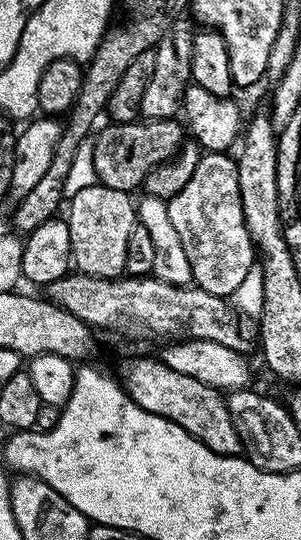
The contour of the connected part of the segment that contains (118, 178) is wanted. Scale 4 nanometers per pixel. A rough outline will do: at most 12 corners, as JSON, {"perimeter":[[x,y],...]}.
{"perimeter":[[109,123],[91,141],[95,179],[135,193],[186,143],[185,125]]}

